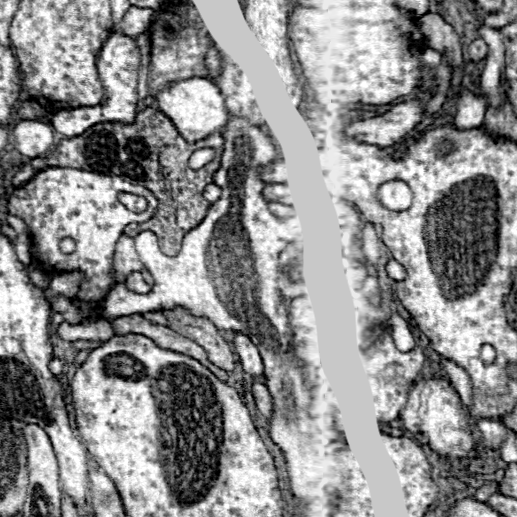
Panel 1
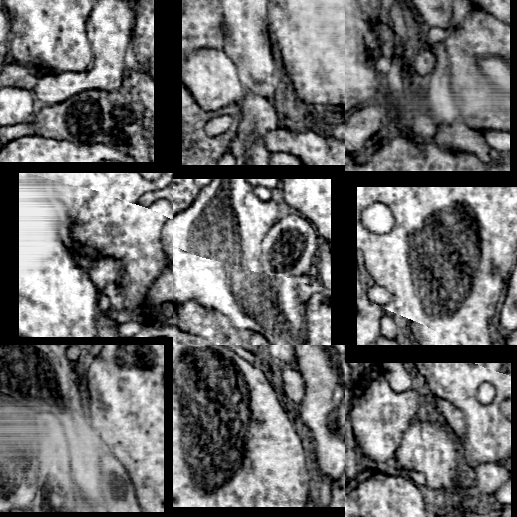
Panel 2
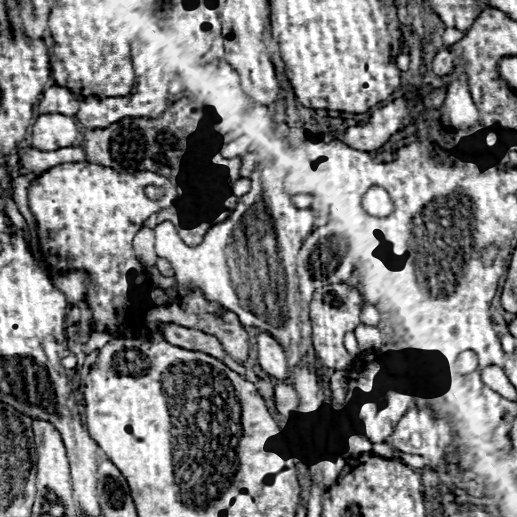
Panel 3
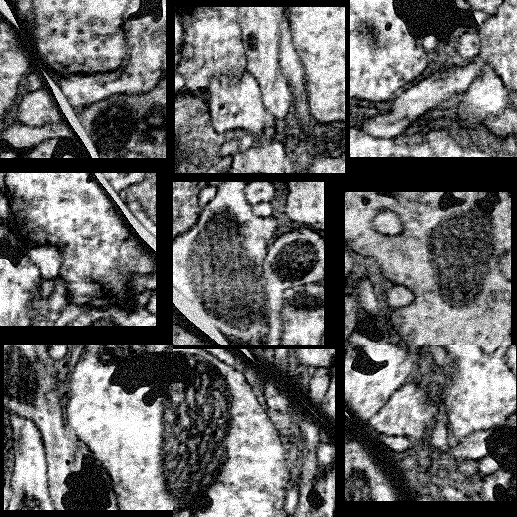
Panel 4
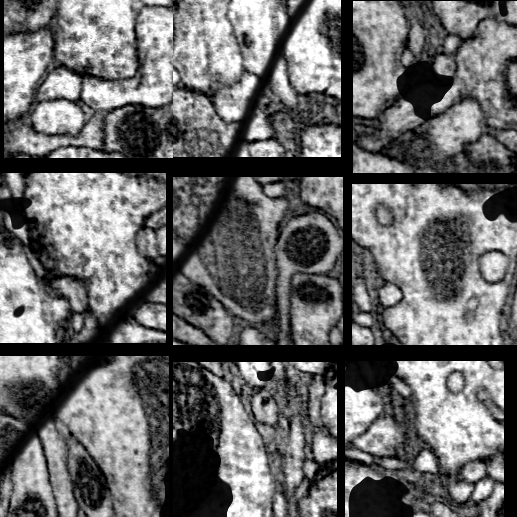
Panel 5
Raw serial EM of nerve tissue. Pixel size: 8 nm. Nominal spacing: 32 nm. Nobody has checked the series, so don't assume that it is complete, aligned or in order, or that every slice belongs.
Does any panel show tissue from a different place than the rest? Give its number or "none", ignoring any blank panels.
none

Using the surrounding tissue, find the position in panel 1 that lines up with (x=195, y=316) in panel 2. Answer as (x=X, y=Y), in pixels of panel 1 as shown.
(x=184, y=317)

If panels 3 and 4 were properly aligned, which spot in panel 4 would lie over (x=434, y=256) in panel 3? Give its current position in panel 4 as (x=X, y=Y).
(x=455, y=268)

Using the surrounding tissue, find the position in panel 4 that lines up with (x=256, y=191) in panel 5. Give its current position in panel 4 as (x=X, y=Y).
(x=245, y=213)

